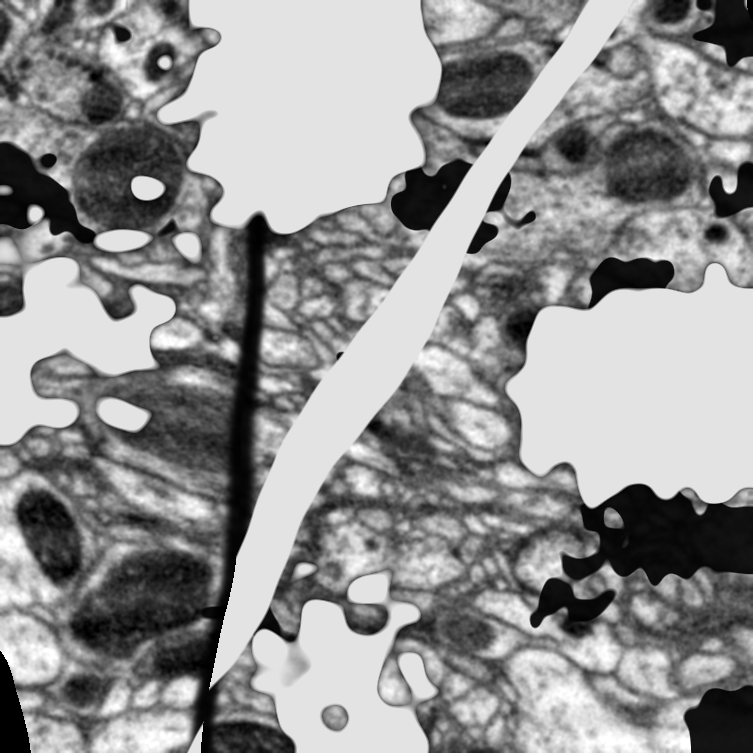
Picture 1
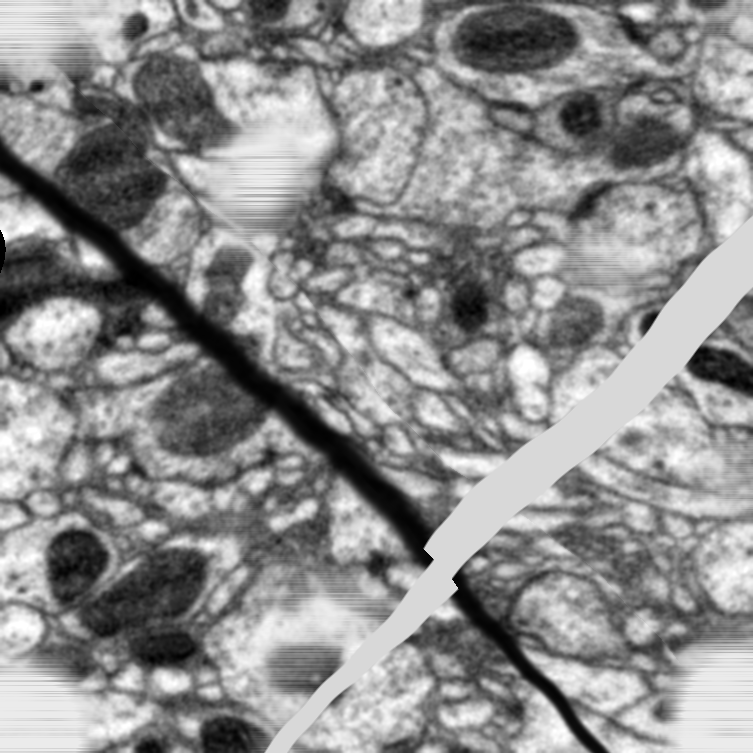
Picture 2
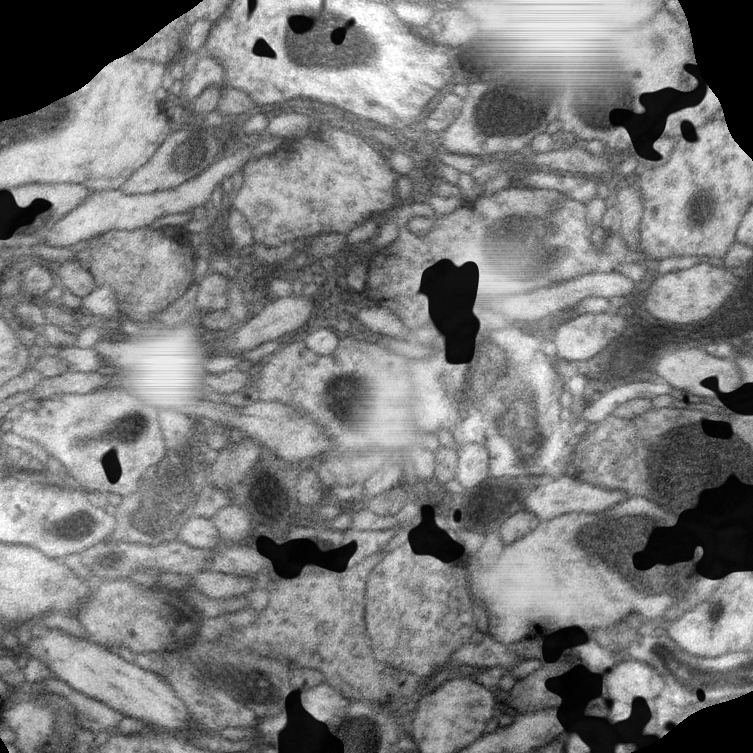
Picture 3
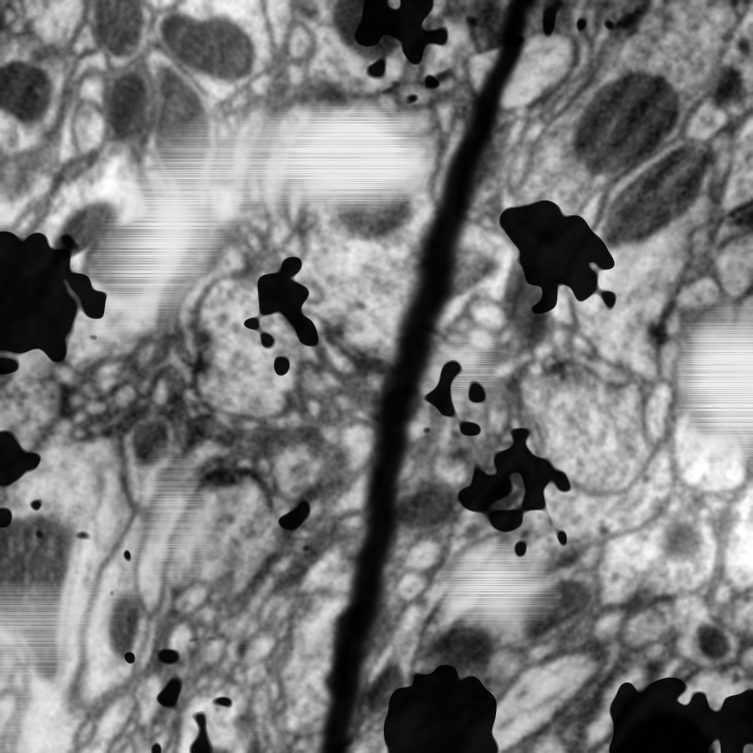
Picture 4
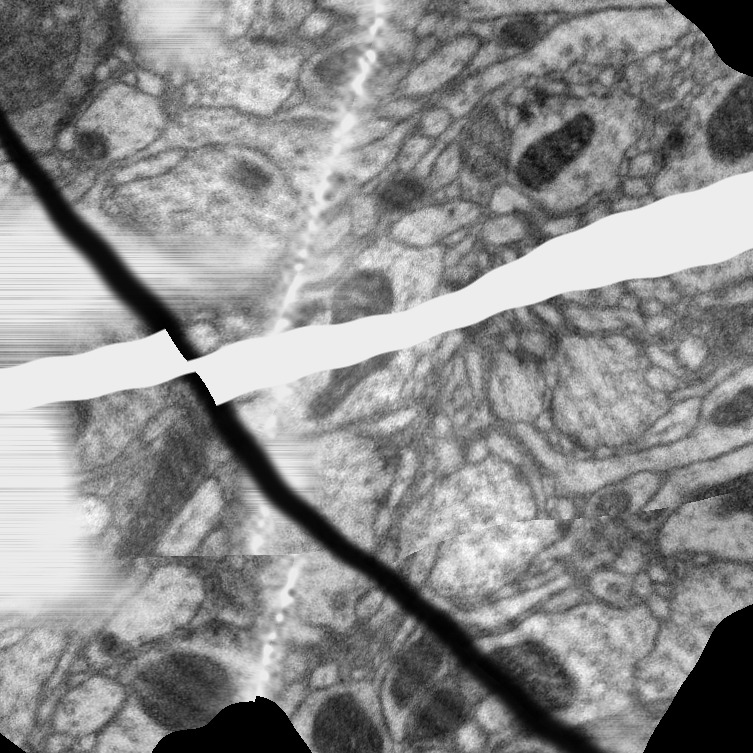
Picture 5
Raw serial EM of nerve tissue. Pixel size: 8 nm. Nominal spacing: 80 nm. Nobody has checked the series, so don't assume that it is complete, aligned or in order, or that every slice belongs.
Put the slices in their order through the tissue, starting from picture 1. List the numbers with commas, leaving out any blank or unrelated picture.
1, 2, 3, 4, 5

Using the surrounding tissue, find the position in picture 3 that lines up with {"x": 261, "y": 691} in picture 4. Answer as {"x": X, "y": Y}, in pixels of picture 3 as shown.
{"x": 31, "y": 383}

